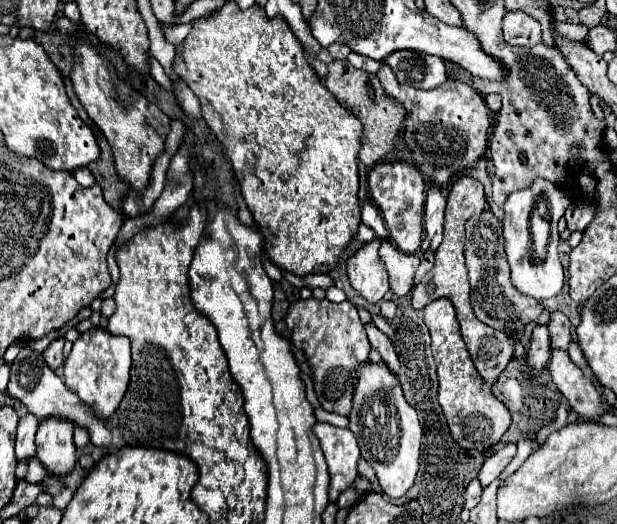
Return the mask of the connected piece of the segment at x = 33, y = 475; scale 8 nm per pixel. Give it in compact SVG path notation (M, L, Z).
M31 458L29 464L27 464L25 482L29 482L29 484L37 484L37 482L41 482L45 476L47 476L47 472L45 472L45 468L41 466L41 462L39 462L37 458Z

